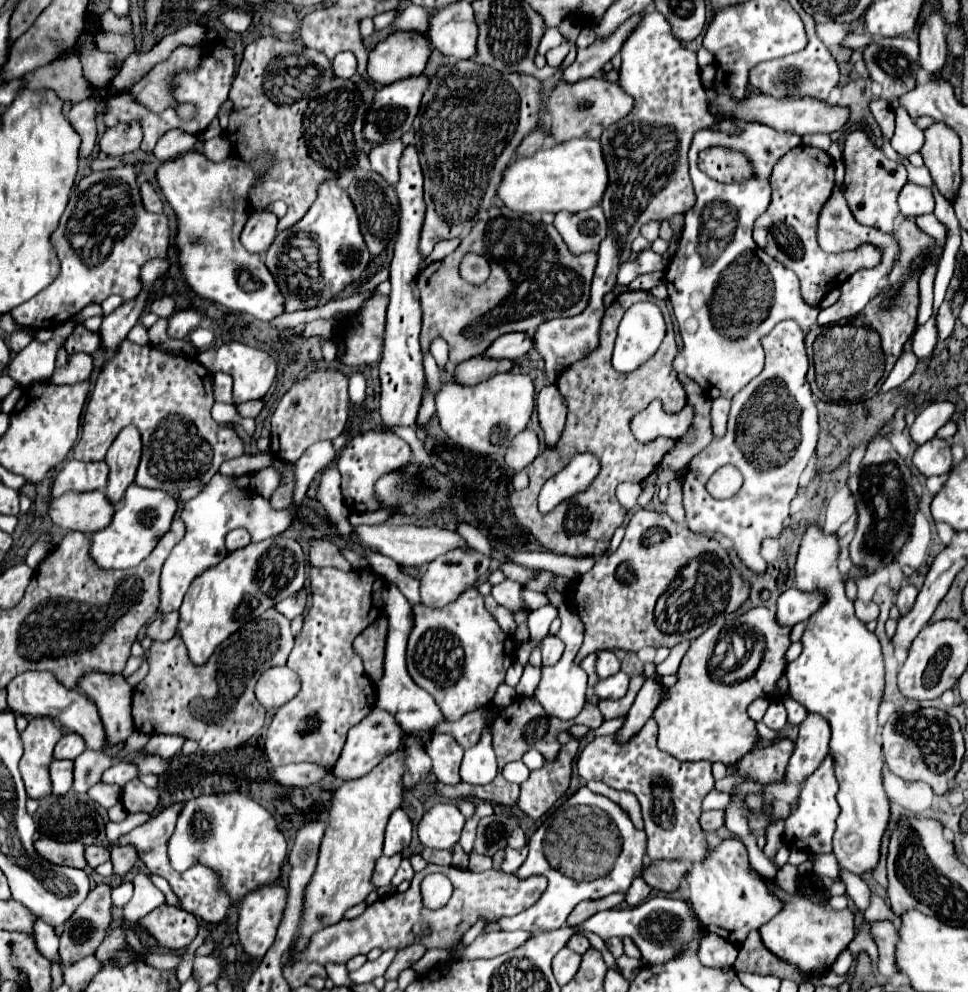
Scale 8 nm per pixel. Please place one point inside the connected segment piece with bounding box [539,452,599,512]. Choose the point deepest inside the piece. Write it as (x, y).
(583, 468)

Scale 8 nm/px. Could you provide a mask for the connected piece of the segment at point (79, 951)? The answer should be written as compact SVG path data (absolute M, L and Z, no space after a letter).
M97 884L83 906L65 922L65 932L61 936L59 956L63 958L63 966L71 966L73 962L93 954L111 922L111 886Z

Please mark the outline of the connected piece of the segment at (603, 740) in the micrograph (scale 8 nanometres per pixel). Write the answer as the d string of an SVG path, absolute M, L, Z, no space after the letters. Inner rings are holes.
M649 718L649 722L645 722L645 726L633 738L629 738L629 742L617 742L613 734L597 736L591 742L587 742L579 754L577 772L583 780L599 780L615 790L627 790L637 796L645 820L647 856L651 860L687 860L693 864L693 862L701 862L701 858L705 858L705 854L709 852L707 832L701 828L699 816L701 816L703 798L715 788L711 762L681 762L669 754L661 754L661 750L657 750L655 718Z

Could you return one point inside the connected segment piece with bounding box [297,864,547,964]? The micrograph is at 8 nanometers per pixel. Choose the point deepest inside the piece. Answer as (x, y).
(398, 920)

